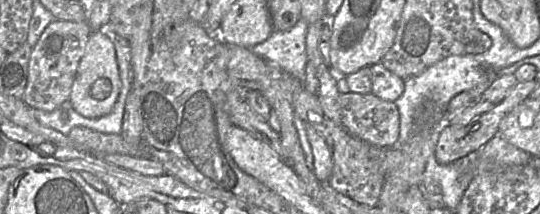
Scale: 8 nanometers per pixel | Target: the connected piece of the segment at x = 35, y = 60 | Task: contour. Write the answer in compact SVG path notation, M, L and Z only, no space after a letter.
M54 18L32 48L23 101L33 109L51 112L70 99L79 62L84 55L91 29L87 22Z

